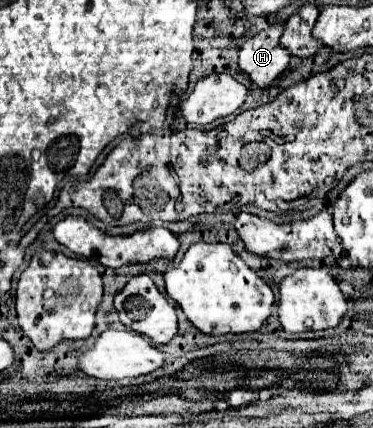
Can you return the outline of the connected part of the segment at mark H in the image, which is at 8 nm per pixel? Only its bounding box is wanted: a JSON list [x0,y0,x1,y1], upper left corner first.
[238,23,290,87]

